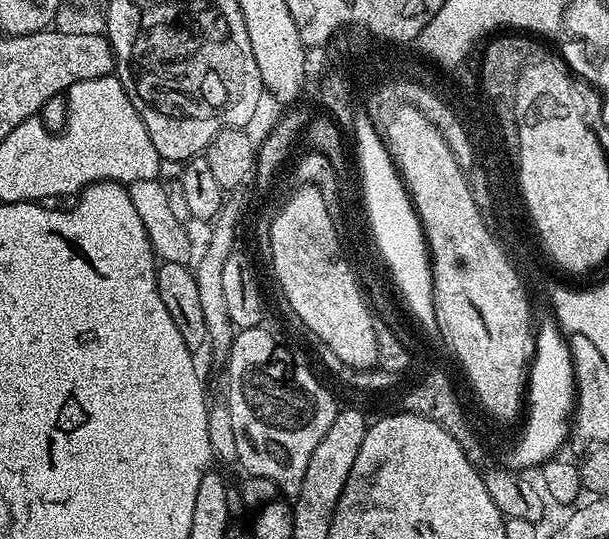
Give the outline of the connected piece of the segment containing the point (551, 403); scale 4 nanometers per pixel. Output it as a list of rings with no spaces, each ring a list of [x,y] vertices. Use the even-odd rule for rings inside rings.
[[[551,314],[545,315],[543,321],[538,321],[537,324],[537,331],[535,332],[535,354],[531,361],[531,366],[529,369],[529,391],[526,393],[525,400],[525,416],[527,412],[527,425],[523,428],[523,437],[520,438],[519,441],[515,444],[515,453],[511,456],[511,461],[509,461],[510,467],[515,470],[523,470],[519,468],[532,468],[532,470],[538,469],[545,461],[552,459],[556,455],[555,452],[558,450],[559,447],[563,444],[563,439],[568,439],[569,436],[569,421],[572,419],[573,416],[573,401],[575,398],[575,375],[573,374],[573,366],[571,365],[571,355],[569,354],[569,350],[567,349],[567,345],[569,343],[568,337],[564,335],[564,331],[559,326],[559,322],[554,319]]]

